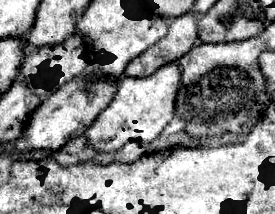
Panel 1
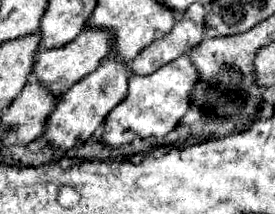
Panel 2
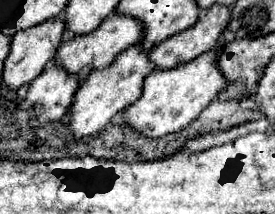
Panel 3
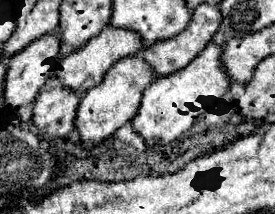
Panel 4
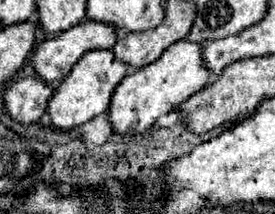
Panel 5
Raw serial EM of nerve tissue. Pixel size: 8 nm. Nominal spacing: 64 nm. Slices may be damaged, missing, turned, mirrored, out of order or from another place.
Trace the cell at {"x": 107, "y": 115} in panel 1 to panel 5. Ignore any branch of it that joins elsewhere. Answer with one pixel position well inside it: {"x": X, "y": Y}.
{"x": 142, "y": 96}

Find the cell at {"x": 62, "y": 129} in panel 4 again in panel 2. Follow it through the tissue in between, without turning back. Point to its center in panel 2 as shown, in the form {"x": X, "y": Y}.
{"x": 26, "y": 120}

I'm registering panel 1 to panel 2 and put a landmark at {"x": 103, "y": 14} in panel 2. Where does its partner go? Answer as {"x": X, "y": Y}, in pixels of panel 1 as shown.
{"x": 103, "y": 12}

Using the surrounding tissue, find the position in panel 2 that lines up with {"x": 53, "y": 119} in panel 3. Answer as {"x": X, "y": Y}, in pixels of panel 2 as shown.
{"x": 44, "y": 127}

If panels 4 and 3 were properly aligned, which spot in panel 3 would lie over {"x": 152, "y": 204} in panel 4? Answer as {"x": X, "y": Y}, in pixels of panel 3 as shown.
{"x": 145, "y": 192}

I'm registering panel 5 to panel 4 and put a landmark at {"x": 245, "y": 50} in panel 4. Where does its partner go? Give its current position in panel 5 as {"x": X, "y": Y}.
{"x": 214, "y": 50}

